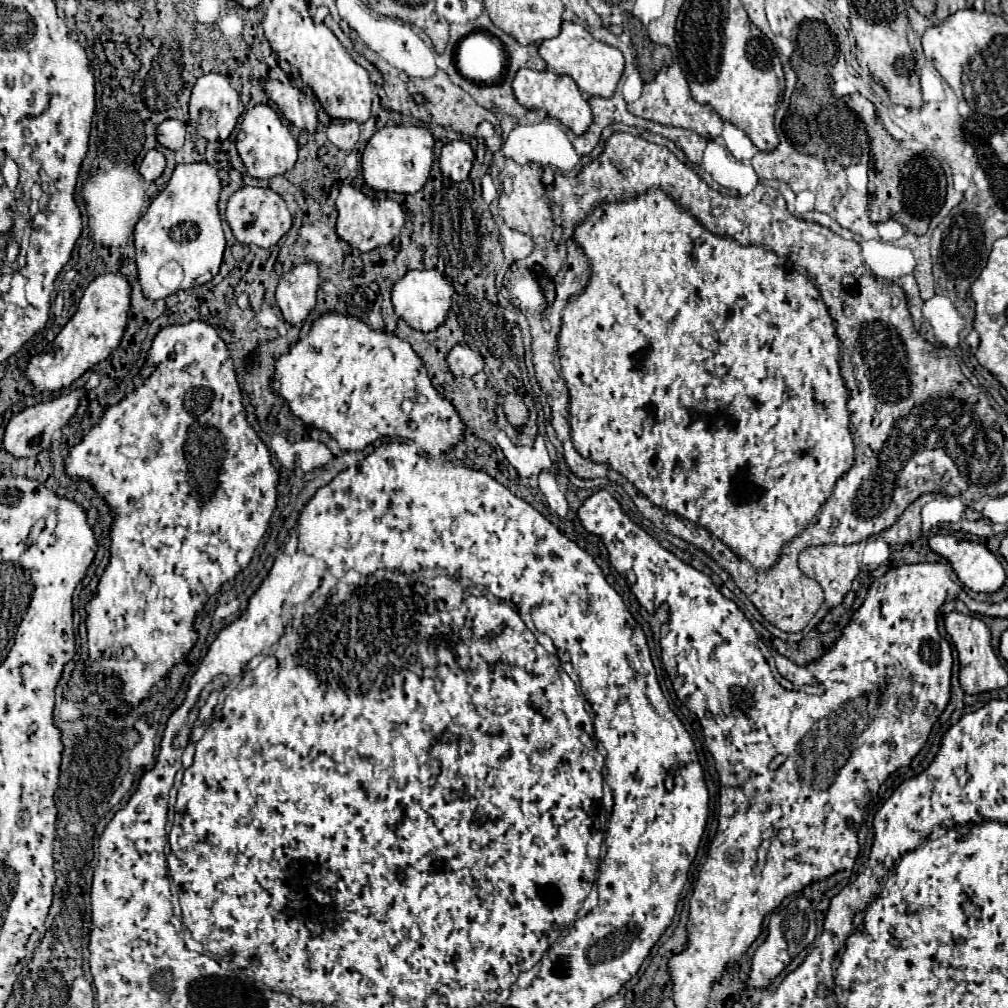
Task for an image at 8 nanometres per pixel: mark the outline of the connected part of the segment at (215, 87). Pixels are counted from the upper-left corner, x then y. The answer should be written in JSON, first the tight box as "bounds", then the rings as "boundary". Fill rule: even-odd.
{"bounds":[189,74,241,142],"boundary":[[[205,74],[195,82],[193,92],[191,92],[191,102],[189,102],[191,126],[197,130],[199,136],[203,136],[209,142],[227,140],[239,118],[239,104],[241,104],[239,92],[227,82],[225,76]]]}

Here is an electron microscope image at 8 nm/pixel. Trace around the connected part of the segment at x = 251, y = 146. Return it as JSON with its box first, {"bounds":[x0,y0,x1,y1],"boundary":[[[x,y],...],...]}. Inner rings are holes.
{"bounds":[237,104,297,180],"boundary":[[[257,104],[255,108],[243,114],[243,122],[241,122],[239,136],[237,136],[237,152],[249,176],[271,180],[273,176],[285,174],[287,170],[293,168],[297,160],[297,140],[291,136],[289,128],[283,126],[279,114],[271,106]]]}

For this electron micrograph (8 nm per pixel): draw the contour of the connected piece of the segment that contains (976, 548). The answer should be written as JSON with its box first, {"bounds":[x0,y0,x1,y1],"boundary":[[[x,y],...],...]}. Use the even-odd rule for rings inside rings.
{"bounds":[929,534,1005,592],"boundary":[[[937,534],[929,538],[929,546],[951,564],[957,578],[973,592],[997,592],[1005,584],[1003,566],[983,544]]]}

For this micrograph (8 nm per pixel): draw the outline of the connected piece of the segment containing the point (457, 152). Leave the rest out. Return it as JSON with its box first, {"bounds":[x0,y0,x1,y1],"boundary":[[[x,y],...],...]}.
{"bounds":[439,140,475,182],"boundary":[[[455,140],[455,142],[449,142],[443,146],[441,158],[439,158],[439,168],[441,168],[443,176],[447,176],[455,182],[463,182],[463,180],[467,180],[469,170],[473,168],[473,160],[475,160],[473,148],[463,140]]]}

